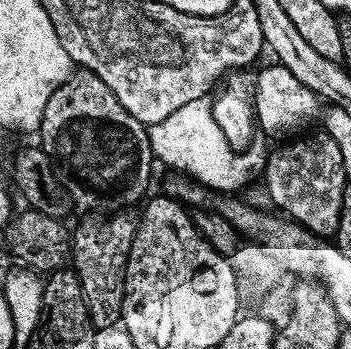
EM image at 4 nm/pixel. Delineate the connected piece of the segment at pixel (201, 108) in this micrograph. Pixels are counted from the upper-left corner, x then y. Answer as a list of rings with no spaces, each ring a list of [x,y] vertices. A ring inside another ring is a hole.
[[[208,100],[192,101],[179,107],[162,122],[148,126],[149,142],[154,158],[173,169],[183,169],[191,173],[200,186],[206,190],[218,189],[225,195],[233,195],[253,177],[253,172],[263,165],[263,152],[257,143],[250,144],[244,151],[238,151],[225,137],[221,127],[213,117],[213,106]]]

